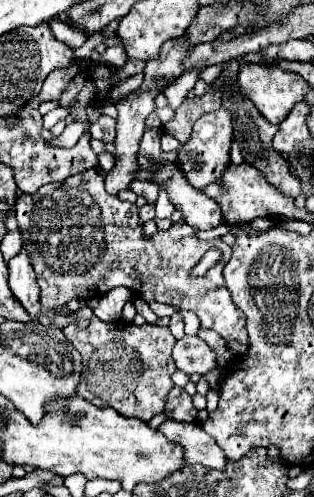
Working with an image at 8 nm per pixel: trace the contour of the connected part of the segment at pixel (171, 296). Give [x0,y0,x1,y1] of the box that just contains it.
[16,167,248,345]

